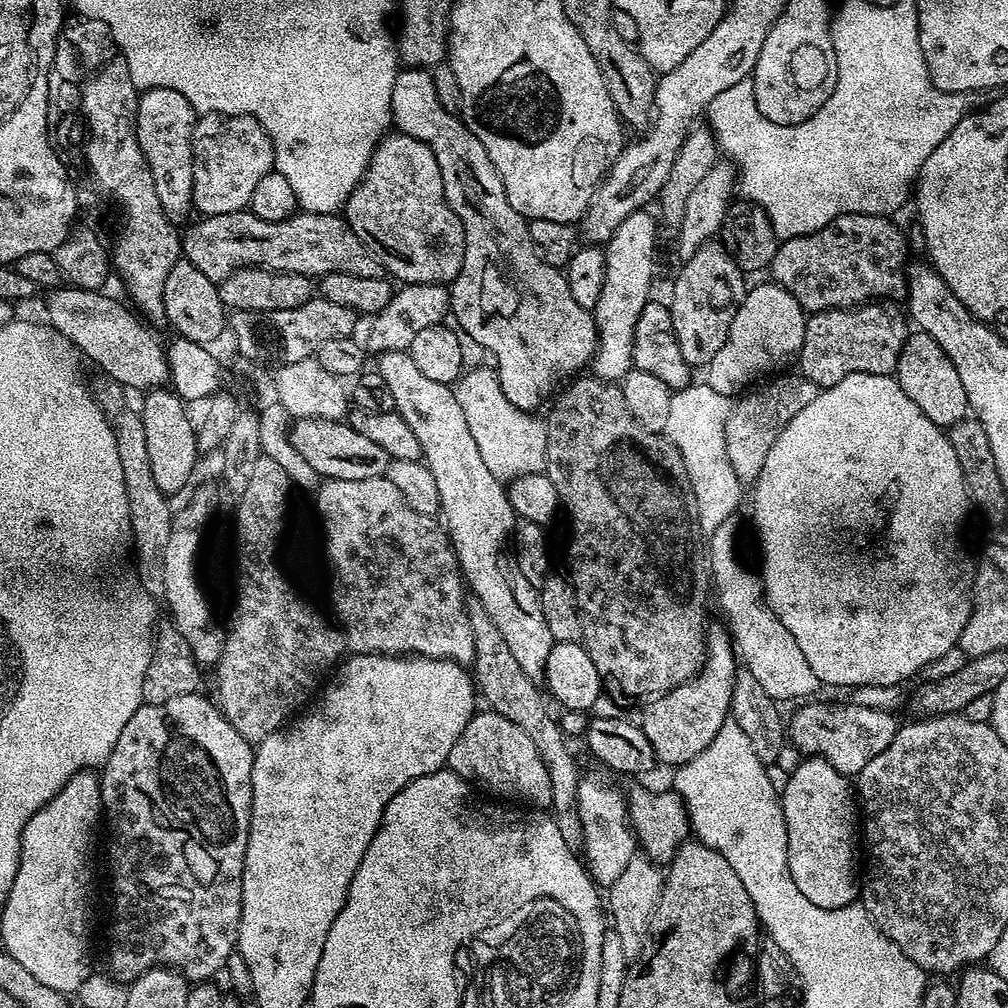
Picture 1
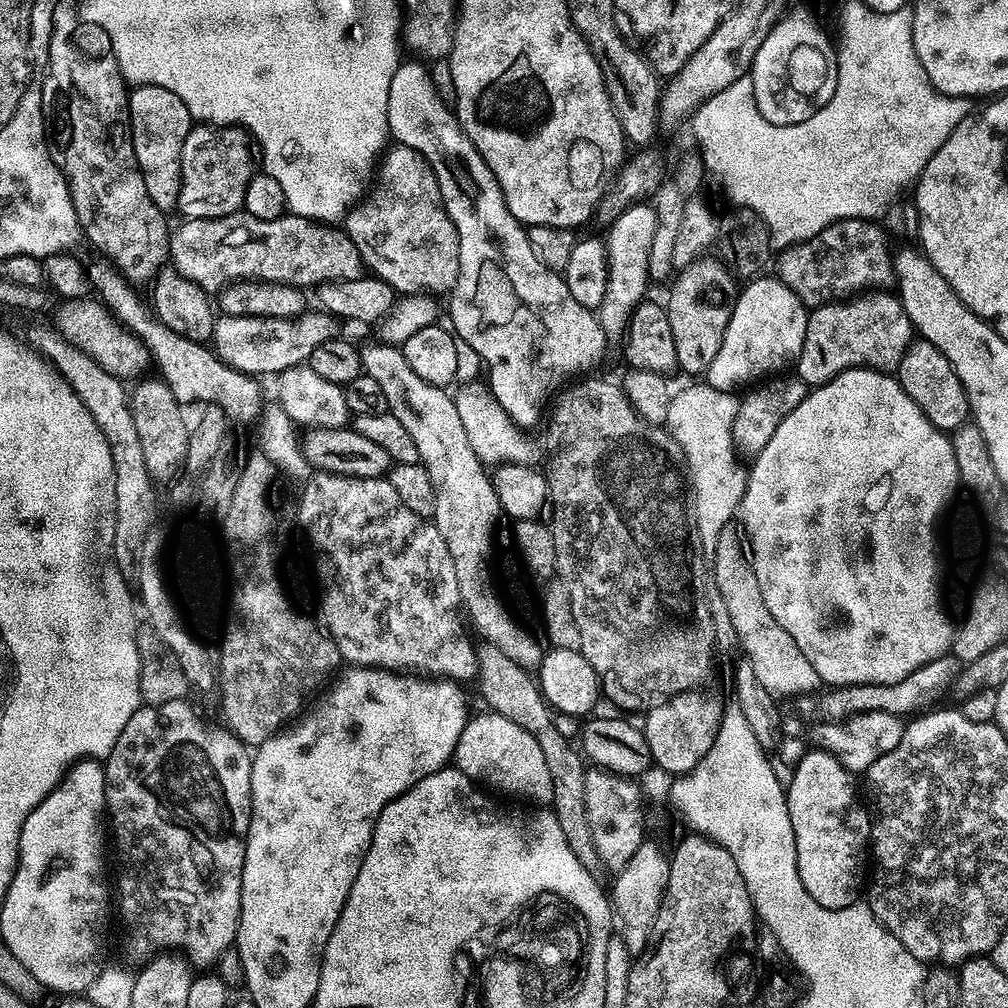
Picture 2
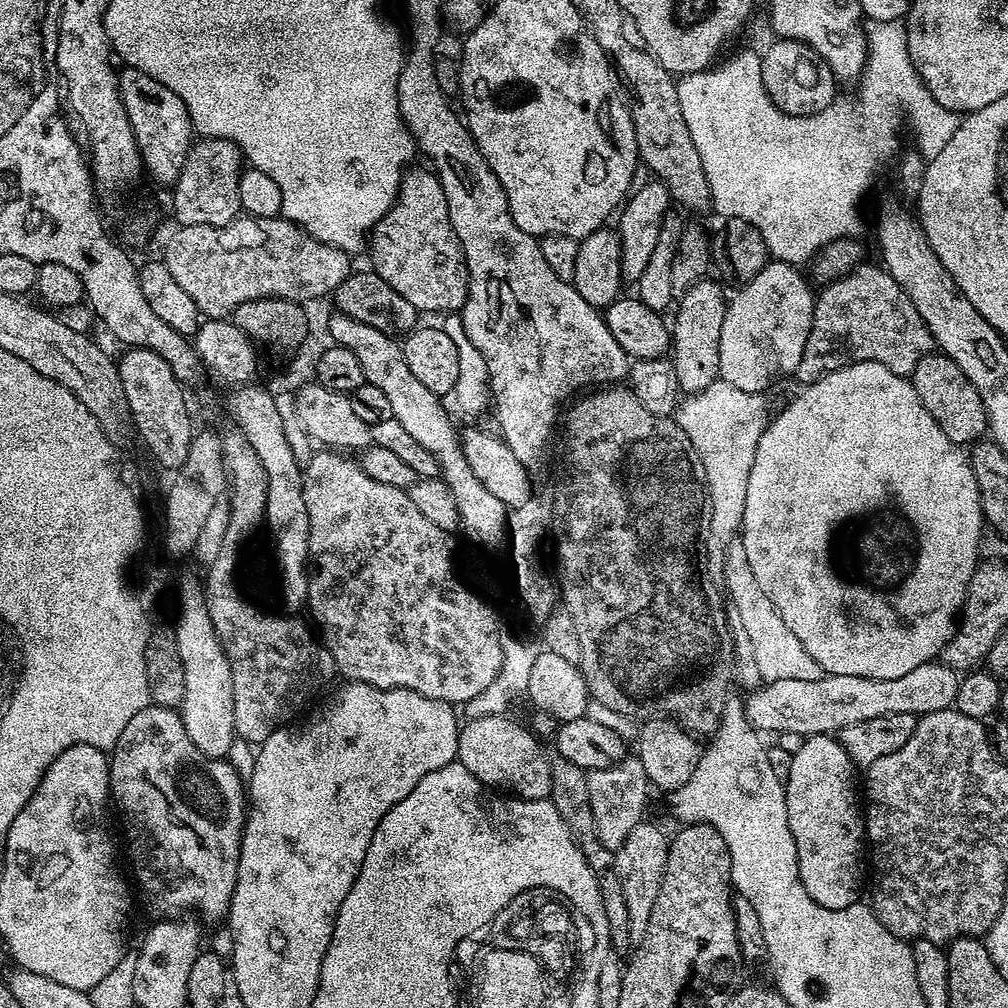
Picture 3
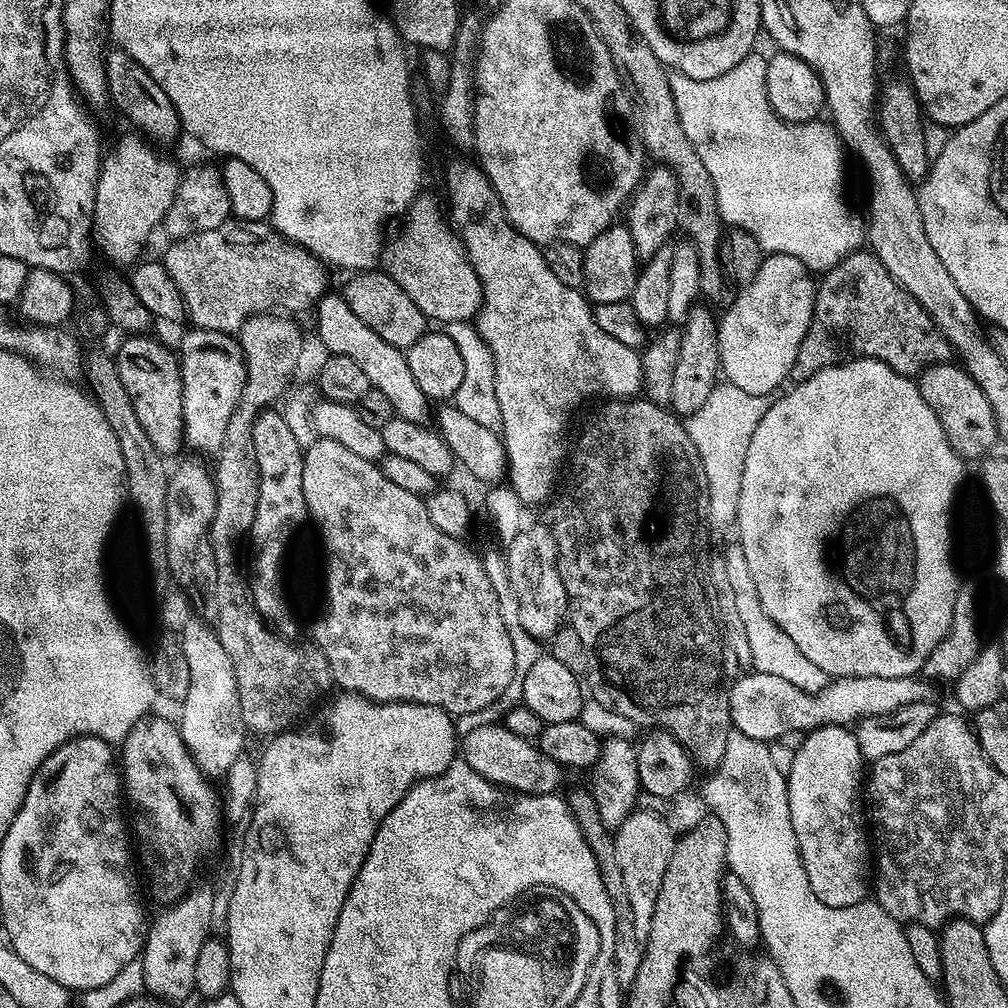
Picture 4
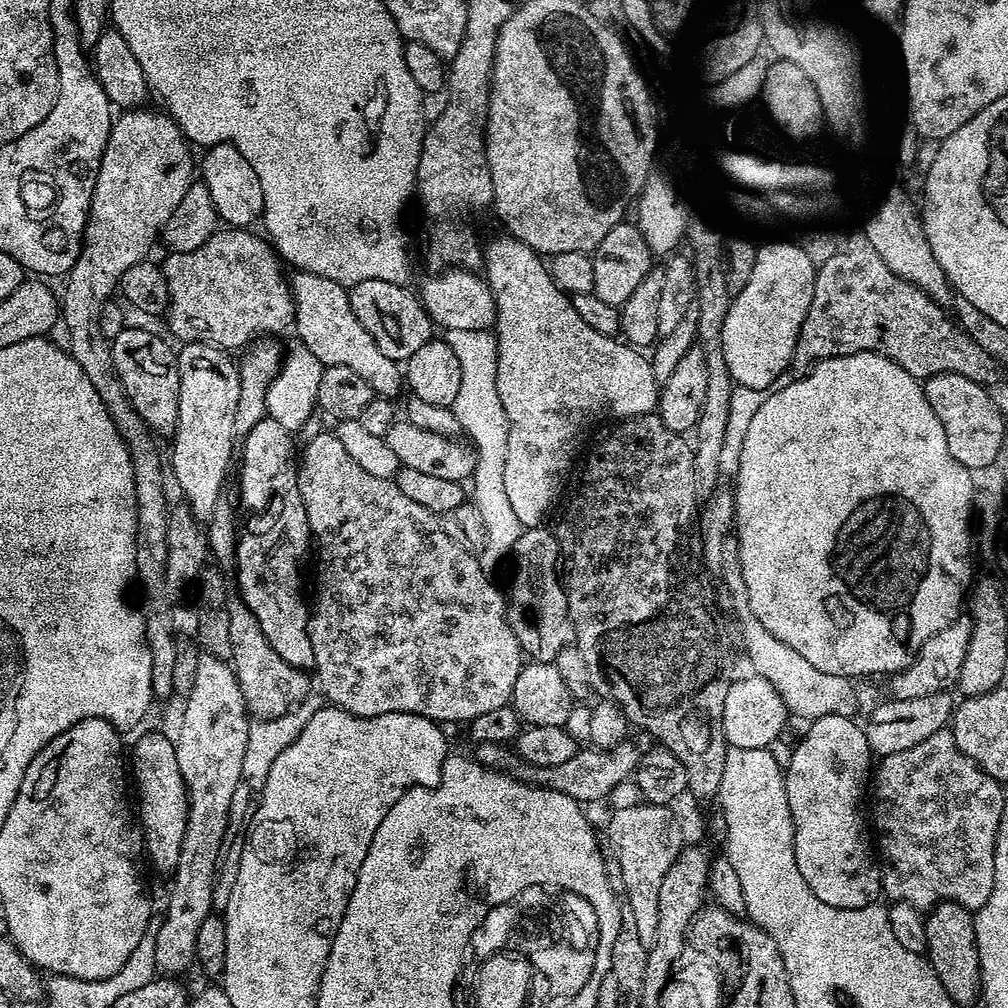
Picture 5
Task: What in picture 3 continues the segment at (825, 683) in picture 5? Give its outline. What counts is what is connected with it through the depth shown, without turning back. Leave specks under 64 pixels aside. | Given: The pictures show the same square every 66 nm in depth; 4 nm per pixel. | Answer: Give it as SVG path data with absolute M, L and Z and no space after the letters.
M735 538L725 554L723 591L730 601L731 607L738 610L742 617L742 626L746 630L746 638L750 638L750 646L754 649L754 662L758 666L761 681L781 680L782 678L798 678L802 682L816 680L822 674L820 668L806 654L806 646L794 638L794 630L782 622L782 614L772 608L770 598L762 591L758 578L754 578L754 570L750 570L750 562L746 559L746 546L743 539Z

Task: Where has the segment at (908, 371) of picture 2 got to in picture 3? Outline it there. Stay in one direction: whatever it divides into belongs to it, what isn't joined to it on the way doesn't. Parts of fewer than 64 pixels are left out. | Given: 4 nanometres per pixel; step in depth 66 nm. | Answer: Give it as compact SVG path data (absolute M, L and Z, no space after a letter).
M932 351L926 358L922 358L922 362L918 362L918 366L914 366L910 379L922 406L926 406L930 418L934 418L938 426L942 426L942 434L946 434L950 442L971 446L988 432L986 406L982 406L978 390L974 390L970 378L966 378L966 374L958 370L949 356Z

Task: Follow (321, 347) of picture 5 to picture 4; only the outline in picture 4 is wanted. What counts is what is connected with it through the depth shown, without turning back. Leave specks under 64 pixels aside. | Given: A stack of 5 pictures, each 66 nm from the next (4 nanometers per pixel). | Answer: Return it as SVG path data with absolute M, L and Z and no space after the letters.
M332 295L321 296L314 305L314 313L316 312L314 332L325 344L328 353L351 358L364 371L369 385L386 394L386 399L390 401L390 406L394 406L397 416L423 425L427 421L424 419L427 416L429 419L430 416L430 410L428 414L430 401L422 394L422 390L418 390L418 382L414 382L414 374L410 374L407 355L401 349L390 346L386 338L378 338L378 334L374 334L374 330L370 330L370 326L366 326L366 322L362 322L362 318L354 314L354 310L350 310L343 295Z

